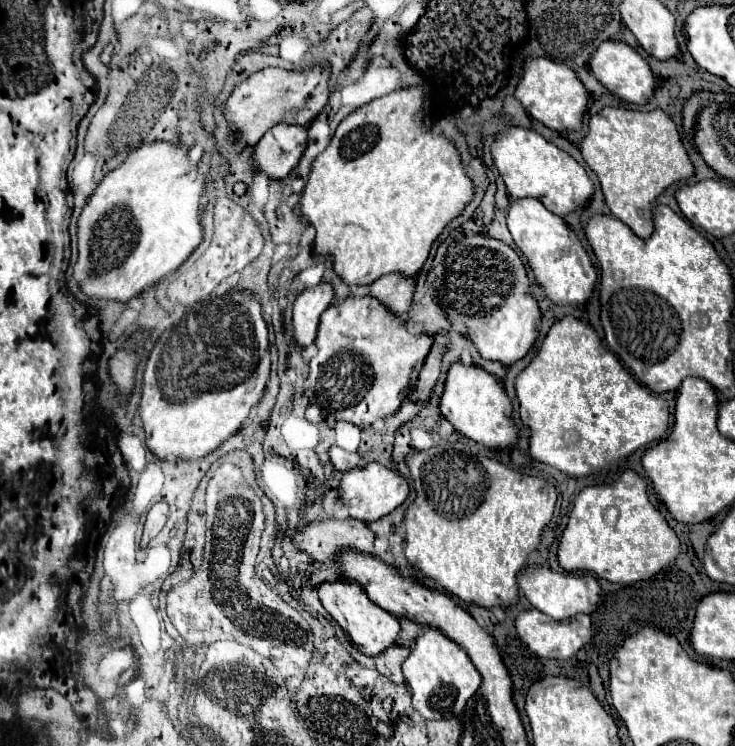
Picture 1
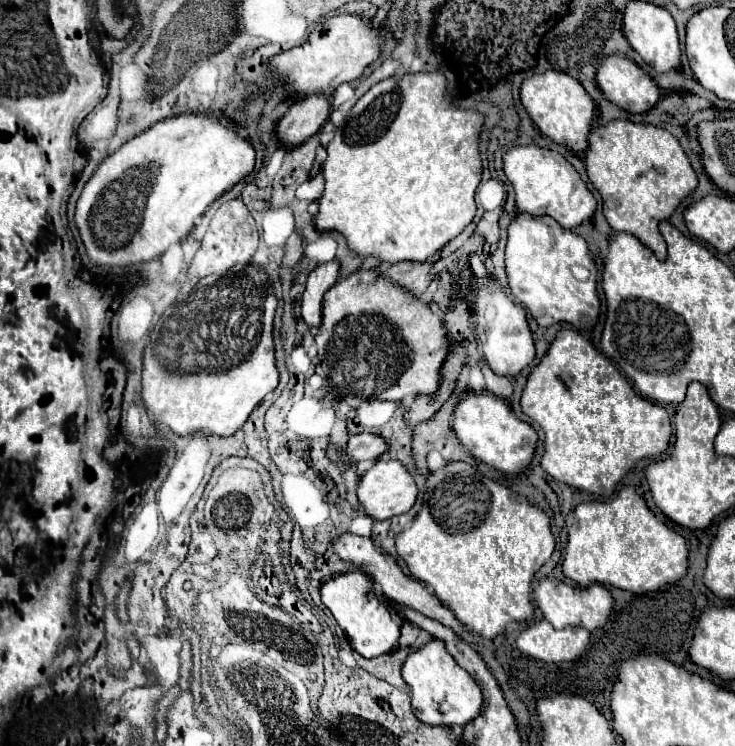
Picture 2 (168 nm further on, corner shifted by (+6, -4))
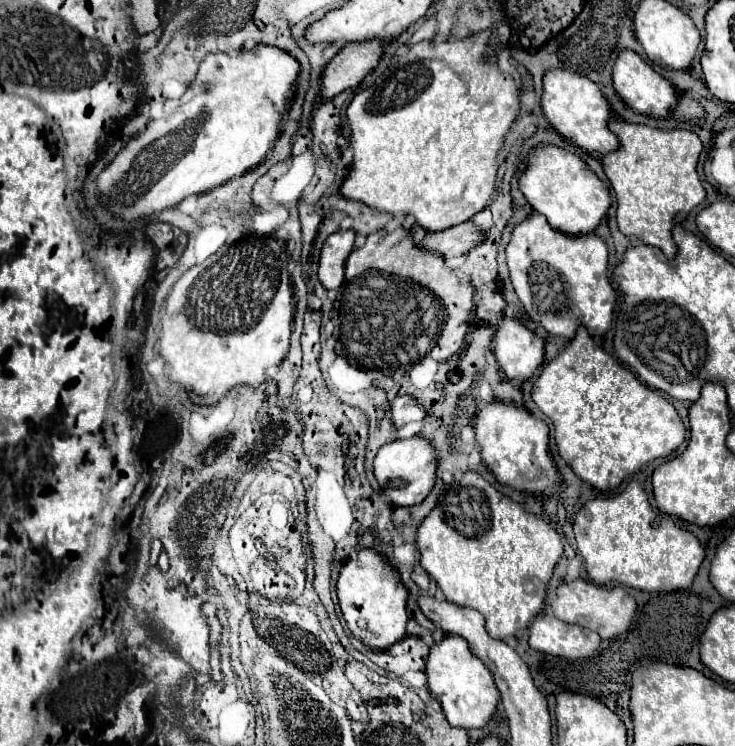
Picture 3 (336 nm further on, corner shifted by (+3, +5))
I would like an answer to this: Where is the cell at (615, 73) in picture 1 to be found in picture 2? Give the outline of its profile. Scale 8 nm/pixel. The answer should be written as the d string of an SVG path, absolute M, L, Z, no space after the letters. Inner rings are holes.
M609 55L597 69L603 95L627 113L645 113L661 99L657 83L629 57Z

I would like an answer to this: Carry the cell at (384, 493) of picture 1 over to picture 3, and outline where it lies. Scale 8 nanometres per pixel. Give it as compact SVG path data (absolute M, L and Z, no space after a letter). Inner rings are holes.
M412 436L406 440L394 440L390 444L384 444L376 458L374 458L374 476L382 488L386 488L386 494L394 506L414 506L420 504L430 488L434 486L434 472L436 472L436 456L430 446L430 442Z

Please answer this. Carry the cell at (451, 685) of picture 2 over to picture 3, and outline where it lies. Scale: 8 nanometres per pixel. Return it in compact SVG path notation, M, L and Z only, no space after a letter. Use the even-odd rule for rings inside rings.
M444 636L430 648L430 656L426 662L426 678L428 692L436 698L446 712L446 718L452 726L458 728L484 728L496 714L500 692L496 690L494 678L488 668L470 652L468 644L462 642L460 636Z

